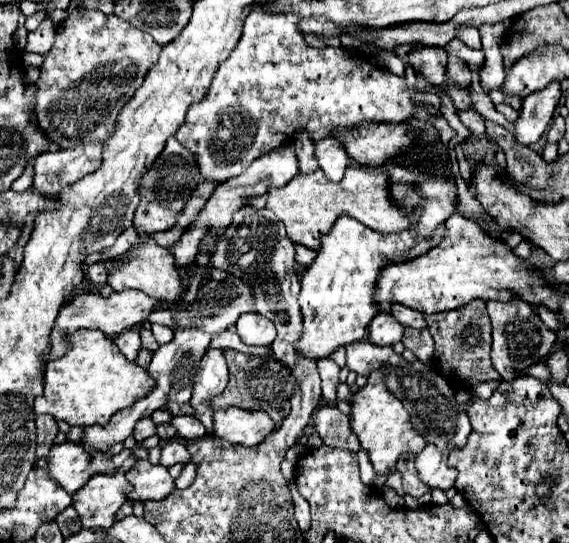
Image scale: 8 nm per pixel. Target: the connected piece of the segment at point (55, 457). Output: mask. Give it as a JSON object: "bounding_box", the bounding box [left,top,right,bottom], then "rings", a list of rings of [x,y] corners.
{"bounding_box":[48,443,116,495],"rings":[[[62,443],[50,449],[50,463],[48,473],[56,483],[60,483],[70,495],[84,487],[92,475],[108,475],[116,471],[112,463],[112,453],[100,451],[84,451],[76,443]]]}

